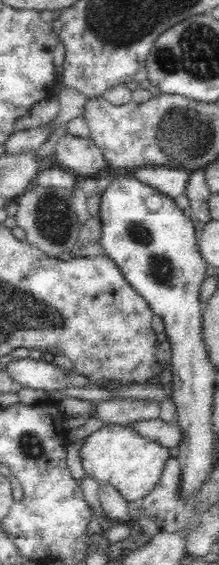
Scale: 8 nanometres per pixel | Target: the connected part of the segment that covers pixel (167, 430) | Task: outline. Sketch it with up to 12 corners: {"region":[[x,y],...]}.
{"region":[[176,420],[136,421],[129,425],[145,438],[168,448],[183,444]]}

